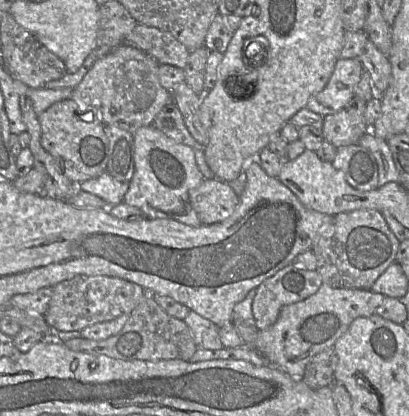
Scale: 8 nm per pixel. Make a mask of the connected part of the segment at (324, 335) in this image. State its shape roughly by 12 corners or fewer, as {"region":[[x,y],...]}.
{"region":[[322,284],[253,349],[294,379],[386,296]]}

